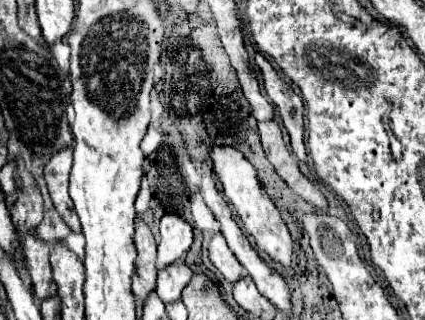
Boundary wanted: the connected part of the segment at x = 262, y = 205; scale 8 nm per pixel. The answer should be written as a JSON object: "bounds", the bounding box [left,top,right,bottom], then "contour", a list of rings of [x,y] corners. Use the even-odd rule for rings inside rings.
{"bounds":[211,145,293,267],"contour":[[[213,145],[211,147],[211,161],[213,161],[213,171],[217,173],[225,197],[231,201],[231,205],[237,209],[237,215],[241,223],[245,225],[245,231],[255,239],[255,245],[259,251],[267,253],[273,261],[289,267],[291,265],[291,255],[293,255],[293,241],[291,235],[287,233],[287,225],[281,219],[279,209],[271,201],[271,197],[265,193],[261,181],[257,179],[255,167],[243,157],[241,151],[227,147],[227,145]]]}

